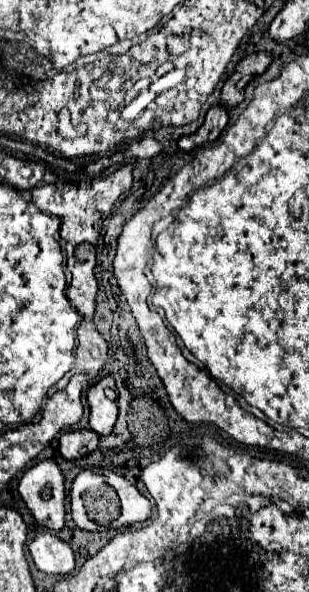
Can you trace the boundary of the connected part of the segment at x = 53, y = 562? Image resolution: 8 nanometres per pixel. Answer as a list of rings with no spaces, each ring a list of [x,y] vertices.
[[[43,530],[29,544],[35,566],[47,574],[69,574],[75,568],[75,554],[69,542],[63,542],[51,530]]]

